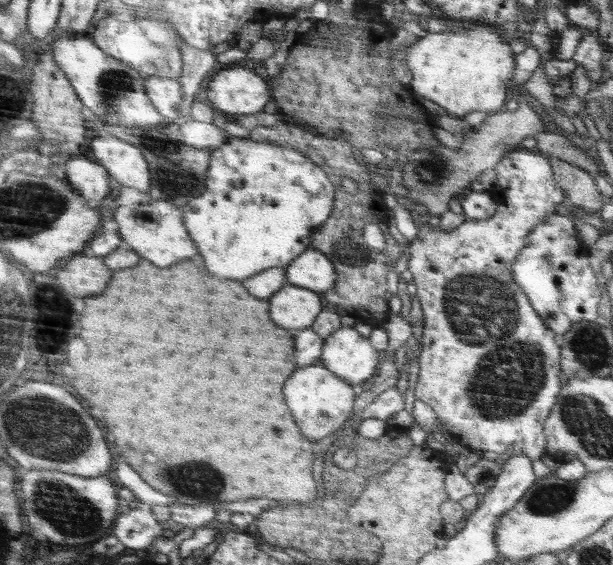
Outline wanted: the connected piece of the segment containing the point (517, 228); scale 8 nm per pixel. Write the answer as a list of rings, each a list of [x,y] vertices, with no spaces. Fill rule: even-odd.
[[[516,148],[510,151],[508,155],[503,156],[503,160],[495,167],[496,170],[496,183],[493,185],[492,192],[497,199],[497,209],[494,215],[486,220],[466,219],[462,224],[458,225],[456,229],[444,231],[438,227],[432,227],[427,218],[421,213],[422,219],[420,223],[416,224],[419,231],[418,235],[412,242],[410,242],[411,256],[408,263],[410,270],[407,272],[406,277],[412,277],[416,284],[416,296],[421,304],[424,314],[424,329],[422,335],[422,353],[419,358],[419,374],[418,381],[416,382],[415,397],[422,402],[432,406],[436,416],[446,426],[448,432],[458,441],[473,449],[479,451],[492,451],[501,454],[502,456],[516,456],[516,454],[524,454],[530,460],[538,460],[544,454],[544,448],[547,448],[546,433],[544,433],[544,426],[547,419],[550,417],[551,411],[556,404],[556,398],[559,398],[561,393],[562,370],[560,370],[560,346],[556,344],[556,333],[552,329],[546,327],[546,323],[542,317],[538,315],[538,311],[532,307],[532,303],[528,301],[528,297],[523,293],[520,285],[514,282],[512,278],[512,264],[518,258],[518,254],[522,253],[524,248],[529,246],[528,236],[536,226],[544,224],[544,218],[558,214],[556,206],[564,200],[564,193],[558,184],[556,184],[555,176],[552,176],[550,170],[551,164],[544,156],[540,156],[537,150],[530,150],[525,148]]]

